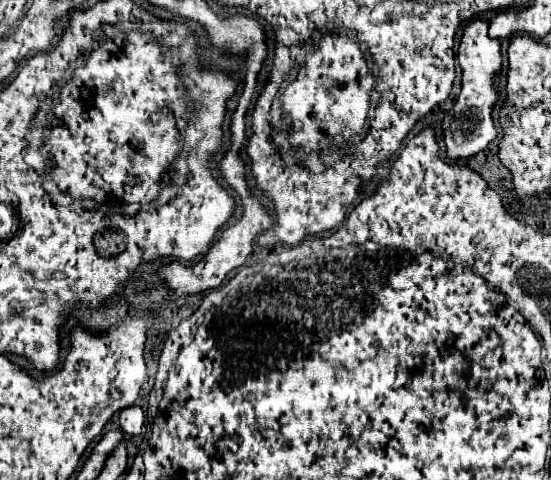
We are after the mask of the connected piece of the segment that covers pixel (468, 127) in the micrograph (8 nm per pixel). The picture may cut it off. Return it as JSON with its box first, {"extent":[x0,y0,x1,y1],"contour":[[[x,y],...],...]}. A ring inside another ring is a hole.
{"extent":[440,19,502,163],"contour":[[[472,19],[466,29],[462,43],[458,47],[458,63],[462,69],[462,91],[452,105],[452,109],[444,115],[440,123],[440,131],[444,133],[446,159],[450,163],[458,163],[470,159],[488,149],[488,145],[496,139],[496,127],[492,121],[492,109],[500,99],[498,91],[498,73],[502,69],[502,53],[500,43],[488,37],[488,21]]]}

